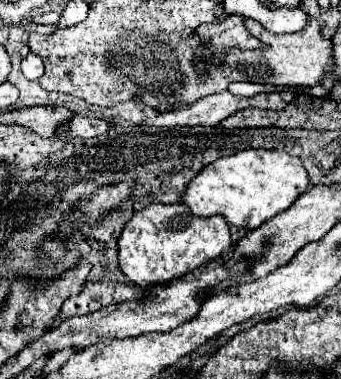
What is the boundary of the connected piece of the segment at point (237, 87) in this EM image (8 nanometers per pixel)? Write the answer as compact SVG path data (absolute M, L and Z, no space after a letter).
M232 82L228 86L228 90L234 96L256 96L256 94L260 94L260 86L252 84L252 82Z

